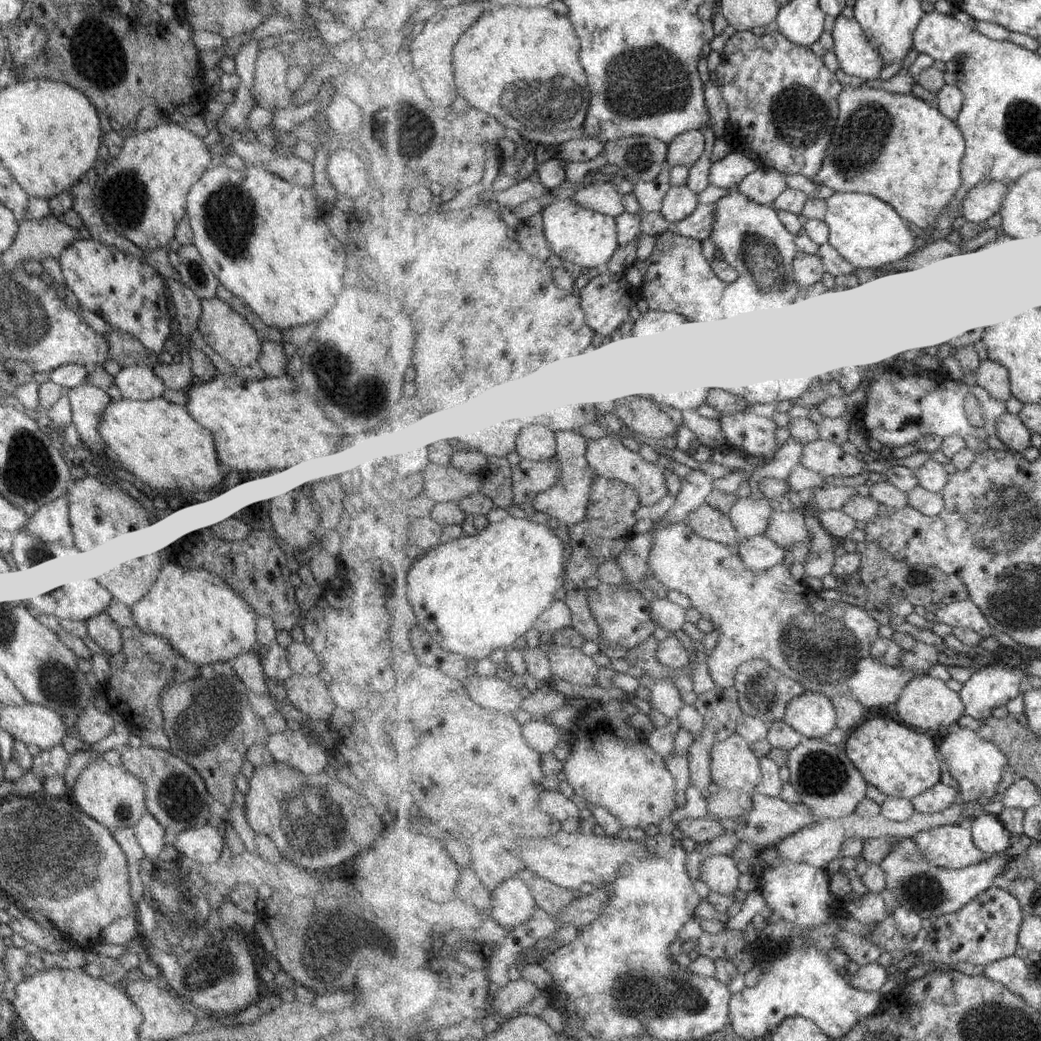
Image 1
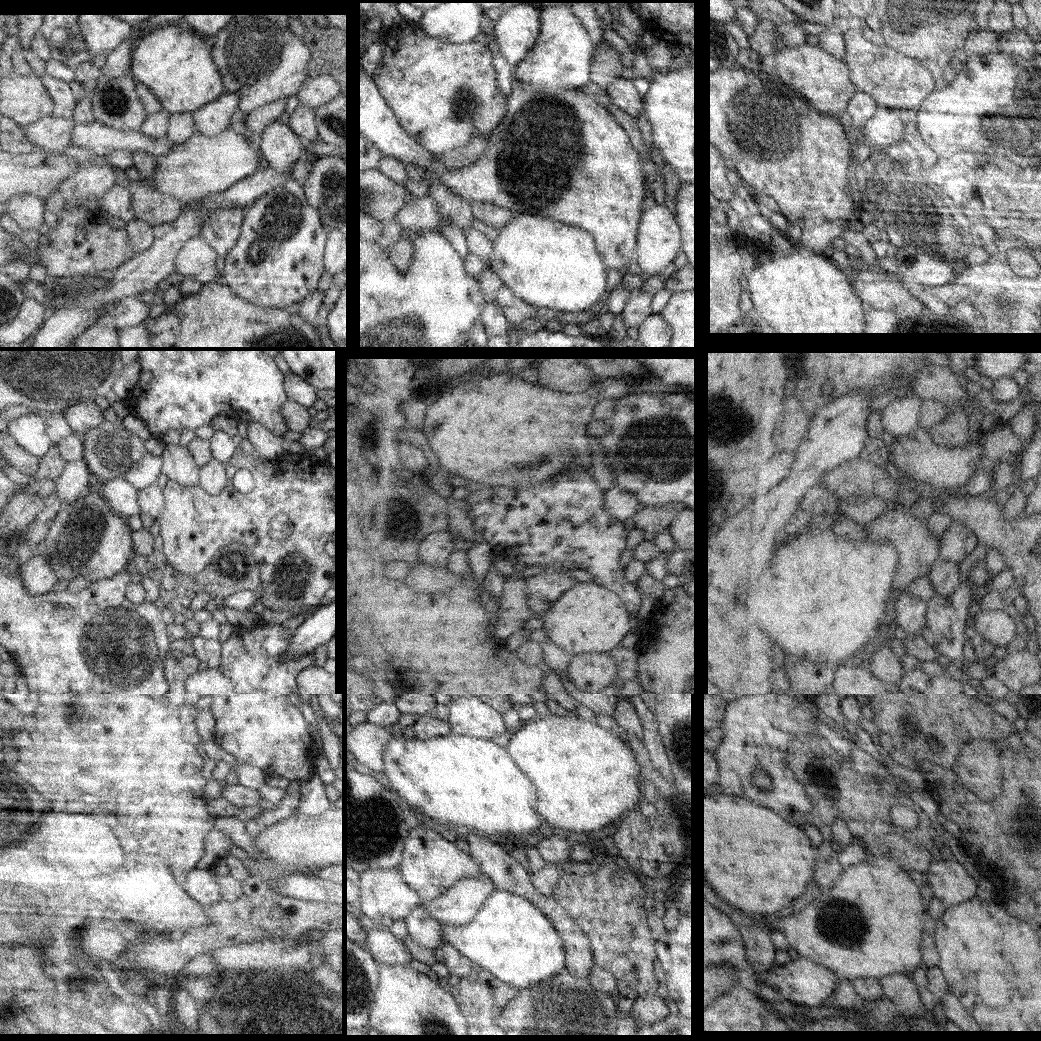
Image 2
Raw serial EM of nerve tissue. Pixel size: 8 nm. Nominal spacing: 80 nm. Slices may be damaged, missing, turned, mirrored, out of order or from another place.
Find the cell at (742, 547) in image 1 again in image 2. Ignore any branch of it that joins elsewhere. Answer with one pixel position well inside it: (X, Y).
(38, 576)

